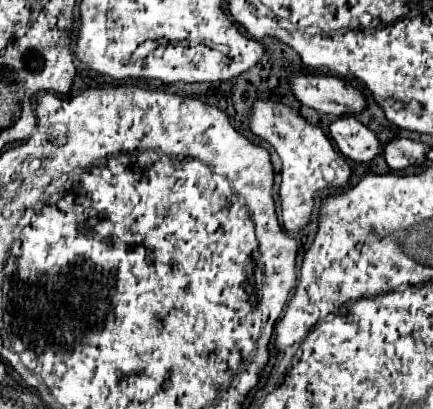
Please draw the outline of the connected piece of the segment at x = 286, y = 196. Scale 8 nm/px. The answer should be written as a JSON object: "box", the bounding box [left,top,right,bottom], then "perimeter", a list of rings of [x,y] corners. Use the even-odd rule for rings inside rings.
{"box":[249,98,351,232],"perimeter":[[[257,98],[251,106],[249,130],[257,138],[269,142],[283,162],[283,170],[281,170],[283,182],[281,182],[281,188],[279,188],[281,216],[283,216],[285,228],[289,232],[297,232],[311,218],[313,196],[317,196],[317,190],[329,188],[329,180],[327,180],[325,172],[333,170],[335,182],[347,184],[347,180],[351,176],[351,168],[343,160],[343,156],[335,152],[331,140],[327,138],[327,134],[319,126],[307,122],[295,108],[285,106],[281,102],[273,102],[269,98]]]}

